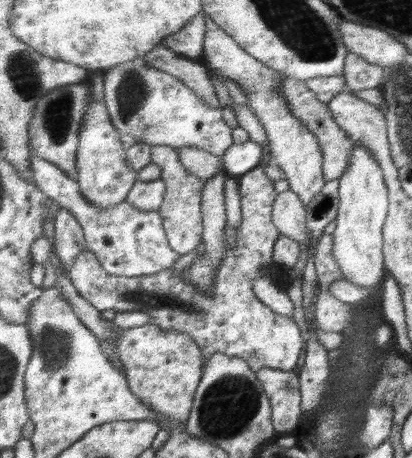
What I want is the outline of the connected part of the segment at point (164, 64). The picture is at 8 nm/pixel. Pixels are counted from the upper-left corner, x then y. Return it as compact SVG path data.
M159 44L145 55L145 64L151 64L153 68L175 76L185 86L195 90L197 96L201 96L201 100L211 104L213 108L221 109L219 97L215 95L215 85L209 79L203 63L187 59Z

